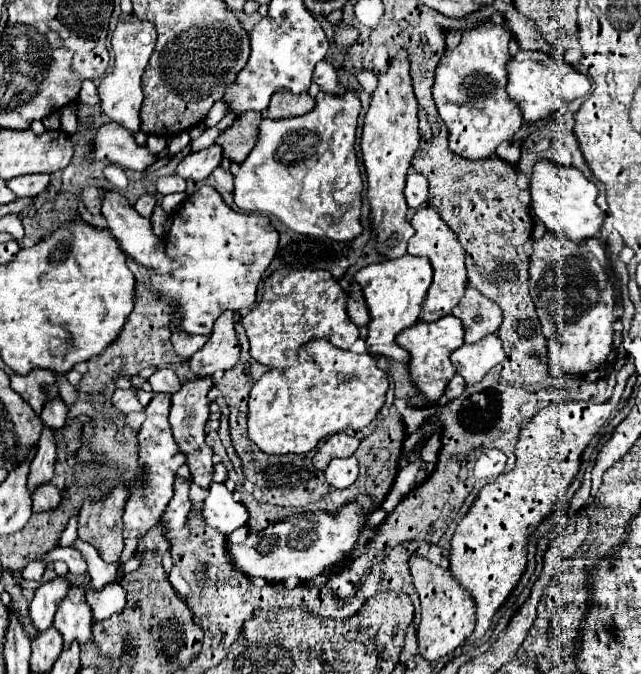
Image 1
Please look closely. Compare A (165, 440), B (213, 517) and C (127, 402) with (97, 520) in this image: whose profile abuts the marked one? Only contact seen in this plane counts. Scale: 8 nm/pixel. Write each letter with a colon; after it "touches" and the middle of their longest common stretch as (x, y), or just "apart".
A: touches (122, 525)
B: apart
C: apart

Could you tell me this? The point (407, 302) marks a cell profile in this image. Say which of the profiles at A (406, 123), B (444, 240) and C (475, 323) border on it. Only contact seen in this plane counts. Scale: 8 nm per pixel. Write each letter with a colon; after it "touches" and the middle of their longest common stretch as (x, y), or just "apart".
A: touches (395, 258)
B: touches (431, 281)
C: apart

